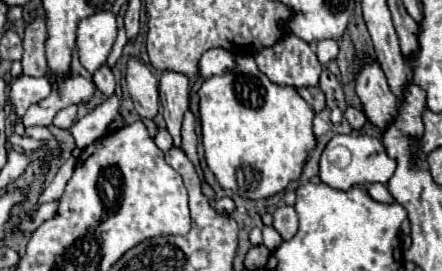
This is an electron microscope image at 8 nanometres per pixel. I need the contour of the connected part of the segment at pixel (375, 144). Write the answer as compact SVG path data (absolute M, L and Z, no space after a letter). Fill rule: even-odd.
M335 134L335 136L331 138L331 142L327 144L327 148L323 150L323 156L321 156L321 174L319 174L319 176L321 176L321 180L323 180L327 186L331 186L331 188L335 188L335 190L347 192L347 190L351 190L353 186L365 186L365 184L375 184L375 182L387 184L389 178L393 176L395 166L397 166L397 162L387 154L387 150L385 150L385 146L383 146L381 140L377 140L377 138L369 136L369 134ZM335 146L345 146L345 148L351 150L353 158L351 158L349 166L337 168L337 166L333 166L333 164L327 160L327 152L329 152L331 148L335 148Z

